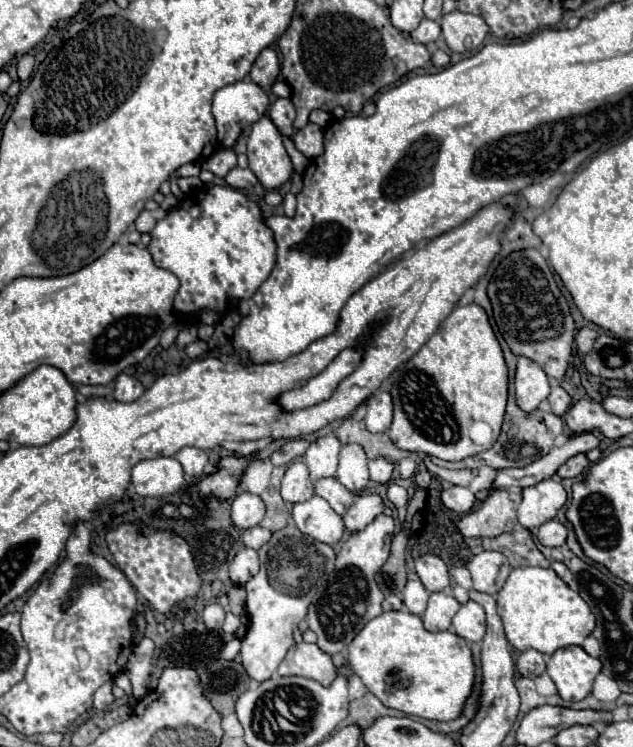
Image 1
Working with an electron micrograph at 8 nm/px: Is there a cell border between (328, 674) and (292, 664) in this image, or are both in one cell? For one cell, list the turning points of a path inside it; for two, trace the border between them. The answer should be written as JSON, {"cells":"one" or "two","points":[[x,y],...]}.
{"cells":"one","points":[[310,672]]}

